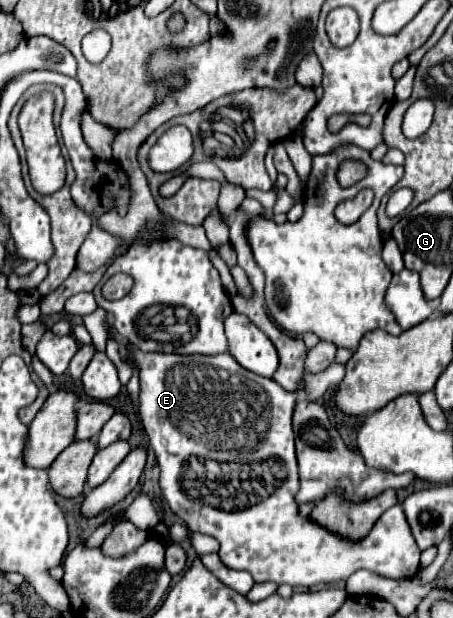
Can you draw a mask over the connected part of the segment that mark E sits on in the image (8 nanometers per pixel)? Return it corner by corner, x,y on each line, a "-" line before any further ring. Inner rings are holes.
130,346
130,352
134,354
134,362
140,368
140,414
142,414
142,426
150,438
148,446
150,450
154,450
158,466
160,466
160,488
162,488
162,498
166,500
166,504
170,506
170,510
180,516
190,530
194,532
202,532
208,534
212,538
216,538
220,542
220,558
228,568
234,570
246,570
252,574
252,578
256,582
276,582
276,584
290,584
290,586
306,586
306,588
314,588
314,586
322,586
322,584
330,584
330,582
338,582
338,580
346,580
350,574
354,574
354,570
366,568
372,570
380,576
386,578
412,578
418,572
418,544
414,542
414,536
410,534
410,526
406,522
406,514
402,510
400,504
394,504
392,508
388,508
378,522
374,524
372,532
362,538
360,542
350,542
344,538
338,538
338,534
328,532
326,528
314,524
310,518
300,518
298,516
298,504
294,500
300,484
298,484
298,464
296,464
296,454
294,454
294,432
292,432
292,412
298,400
296,392
288,392
282,390
282,386
278,386
272,378
262,378
254,372
242,370
242,366
238,366
238,362
230,356
230,354
218,354
218,356
178,356
178,354
144,354
140,350
136,350
134,346
-
238,444
250,444
250,448
242,448
242,452
238,452
-
260,454
288,454
288,462
286,460
264,460
260,462

